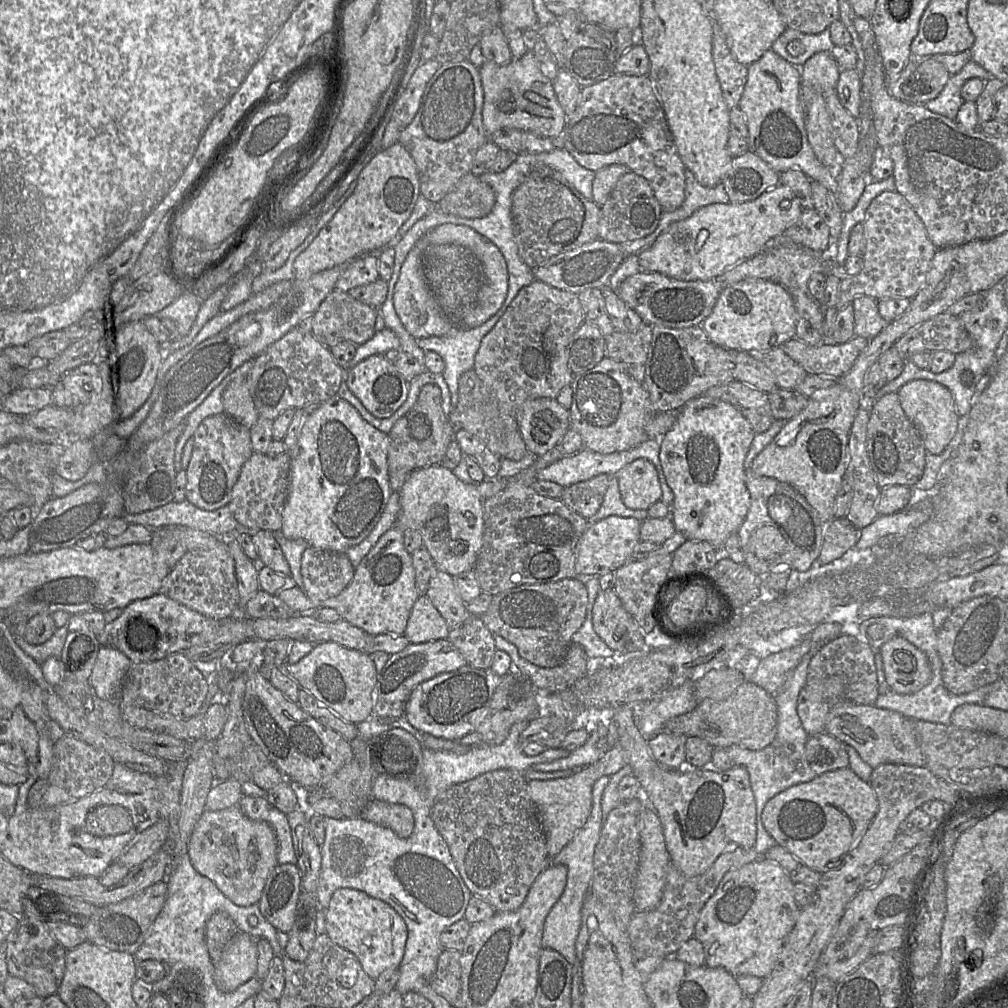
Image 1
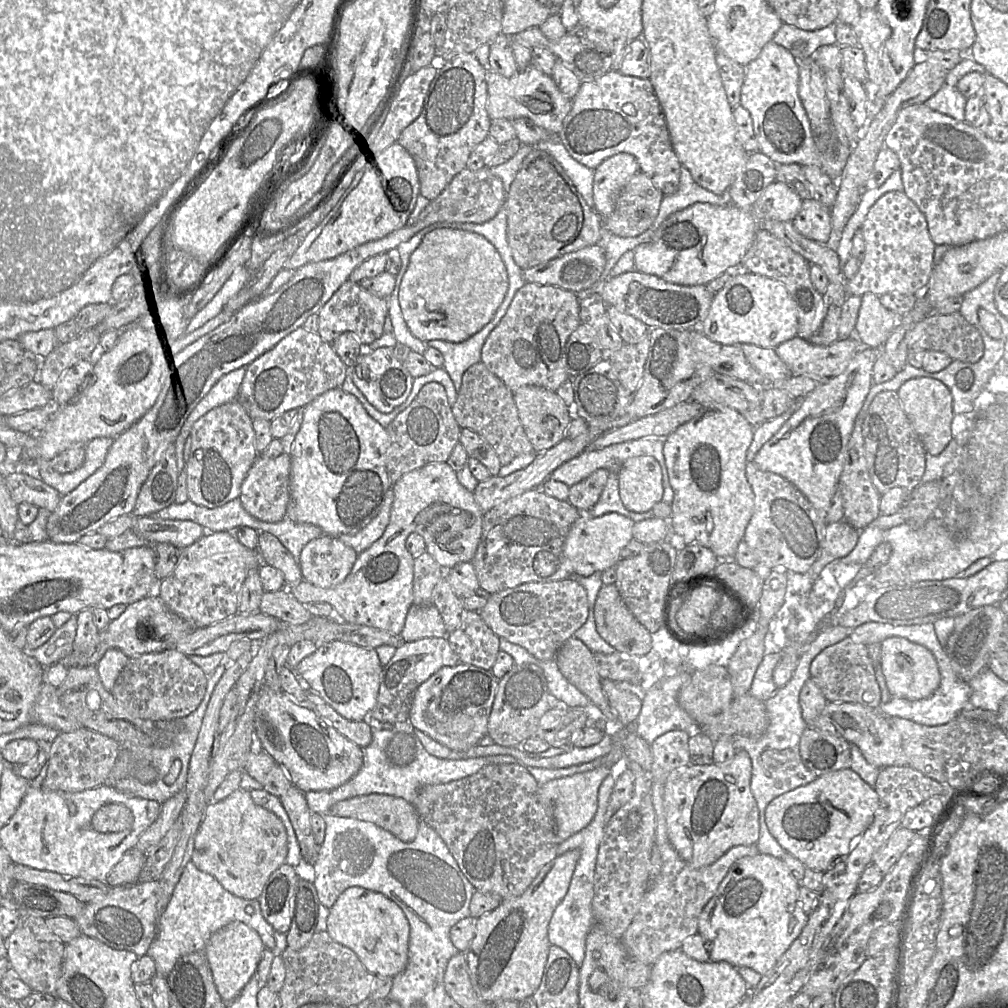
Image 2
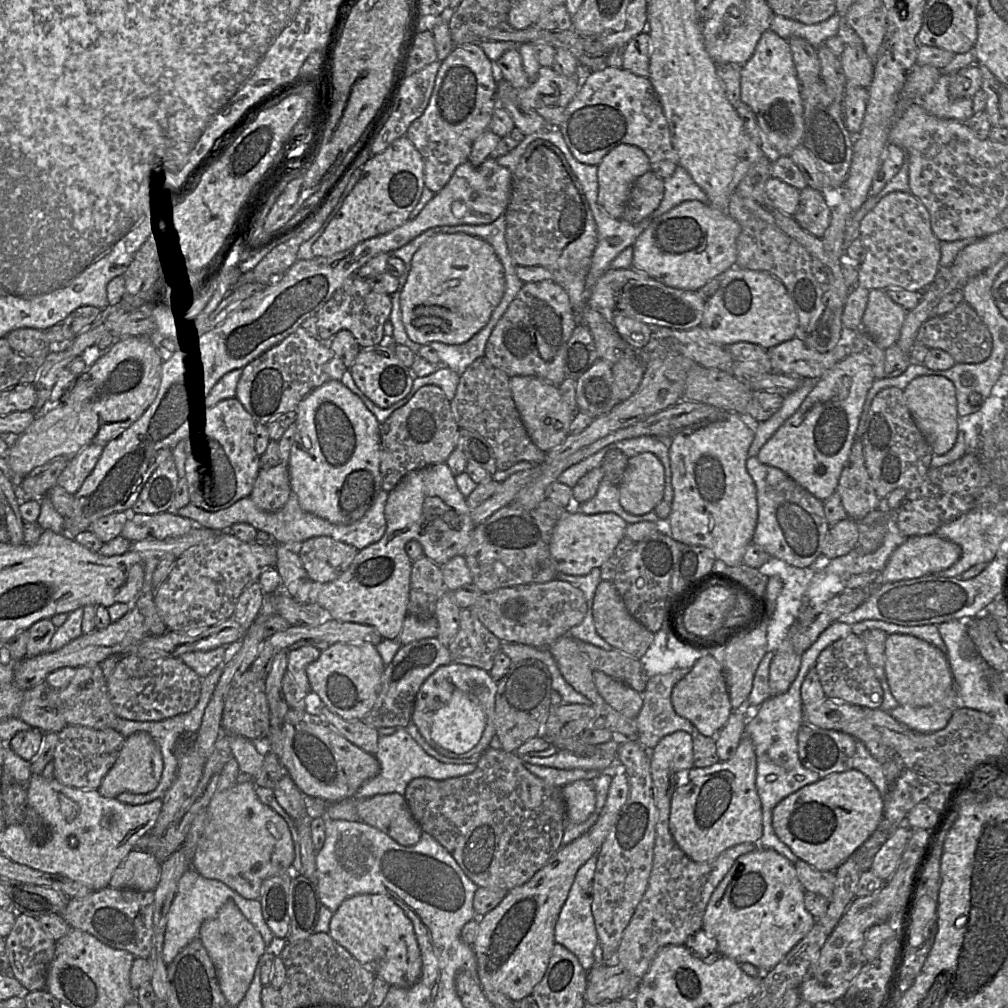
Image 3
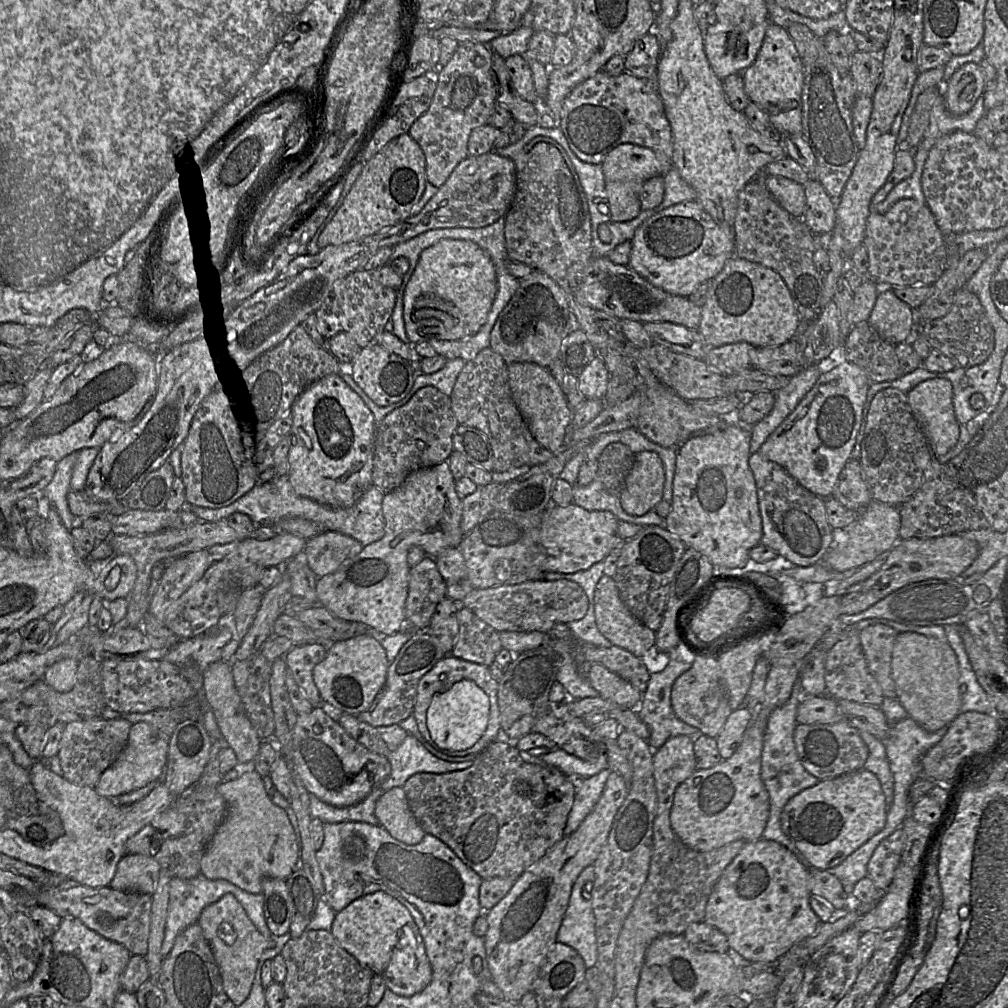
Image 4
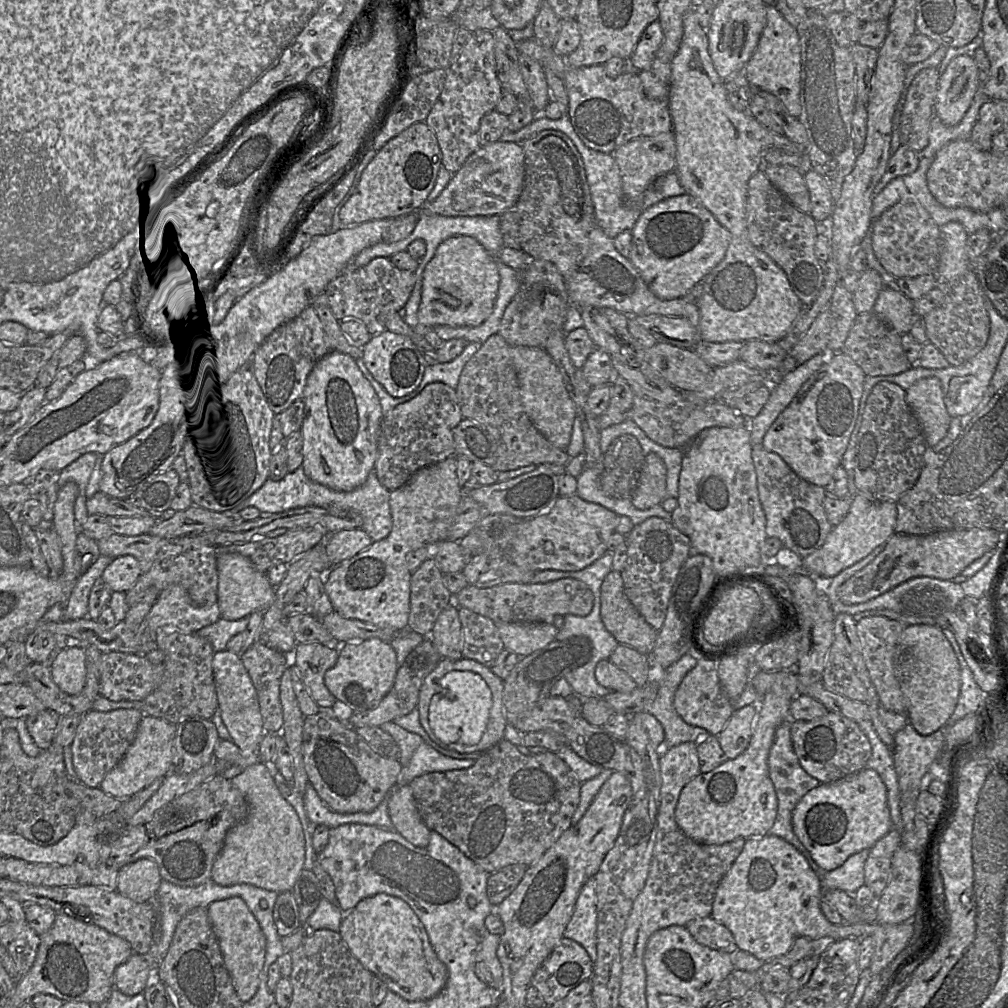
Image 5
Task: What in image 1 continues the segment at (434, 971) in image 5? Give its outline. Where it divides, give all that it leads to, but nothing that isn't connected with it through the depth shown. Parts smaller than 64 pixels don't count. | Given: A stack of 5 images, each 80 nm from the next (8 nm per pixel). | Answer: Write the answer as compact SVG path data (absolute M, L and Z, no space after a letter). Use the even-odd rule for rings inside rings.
M353 888L337 889L326 909L325 929L336 945L353 953L364 972L376 980L385 970L399 968L407 942L403 918L386 902Z

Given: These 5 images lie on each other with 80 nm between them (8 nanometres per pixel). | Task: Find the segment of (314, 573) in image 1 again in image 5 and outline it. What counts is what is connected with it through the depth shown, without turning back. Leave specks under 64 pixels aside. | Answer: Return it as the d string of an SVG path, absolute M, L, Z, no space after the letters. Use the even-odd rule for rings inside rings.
M361 528L328 533L324 536L324 540L331 567L352 558L373 543Z

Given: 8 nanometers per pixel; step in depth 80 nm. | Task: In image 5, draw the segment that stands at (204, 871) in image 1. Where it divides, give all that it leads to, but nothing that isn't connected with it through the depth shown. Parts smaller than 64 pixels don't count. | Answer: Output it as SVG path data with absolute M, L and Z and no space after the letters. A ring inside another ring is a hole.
M271 764L252 765L231 779L244 795L249 813L226 834L211 871L211 881L220 886L251 884L282 893L292 890L305 862L305 837L295 809L281 795L271 773Z

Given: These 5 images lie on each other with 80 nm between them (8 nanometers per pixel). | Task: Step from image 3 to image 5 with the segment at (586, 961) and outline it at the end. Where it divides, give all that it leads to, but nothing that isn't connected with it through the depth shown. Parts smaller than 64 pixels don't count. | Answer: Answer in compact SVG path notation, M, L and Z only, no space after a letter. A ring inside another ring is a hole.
M594 876L582 886L563 938L577 942L587 952L592 963L596 960L596 896Z

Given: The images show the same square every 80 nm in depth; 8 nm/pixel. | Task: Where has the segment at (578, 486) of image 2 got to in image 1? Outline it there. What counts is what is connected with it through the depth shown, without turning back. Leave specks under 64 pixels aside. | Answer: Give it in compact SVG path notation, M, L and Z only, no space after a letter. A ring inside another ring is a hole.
M600 474L564 488L560 500L585 519L599 510L609 485L610 475Z

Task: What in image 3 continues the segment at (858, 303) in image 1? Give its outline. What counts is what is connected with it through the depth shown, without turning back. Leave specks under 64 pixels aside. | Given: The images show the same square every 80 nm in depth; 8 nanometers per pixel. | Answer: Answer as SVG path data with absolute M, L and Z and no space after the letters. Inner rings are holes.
M870 290L861 329L883 350L895 345L907 311L883 290Z

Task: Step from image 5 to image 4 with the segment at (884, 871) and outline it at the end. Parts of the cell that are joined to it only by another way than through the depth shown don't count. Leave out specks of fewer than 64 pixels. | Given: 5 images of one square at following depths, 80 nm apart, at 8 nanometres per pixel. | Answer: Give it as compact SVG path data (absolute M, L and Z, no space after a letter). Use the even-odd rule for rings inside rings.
M897 828L875 849L867 865L867 876L880 891L886 891L901 861L905 844L905 832Z

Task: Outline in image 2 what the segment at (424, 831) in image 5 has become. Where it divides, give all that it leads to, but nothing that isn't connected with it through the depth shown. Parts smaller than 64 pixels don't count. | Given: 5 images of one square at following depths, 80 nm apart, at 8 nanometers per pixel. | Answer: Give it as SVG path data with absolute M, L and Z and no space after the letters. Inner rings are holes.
M380 794L337 802L329 814L372 823L405 843L415 839L420 822L412 804L399 797Z

